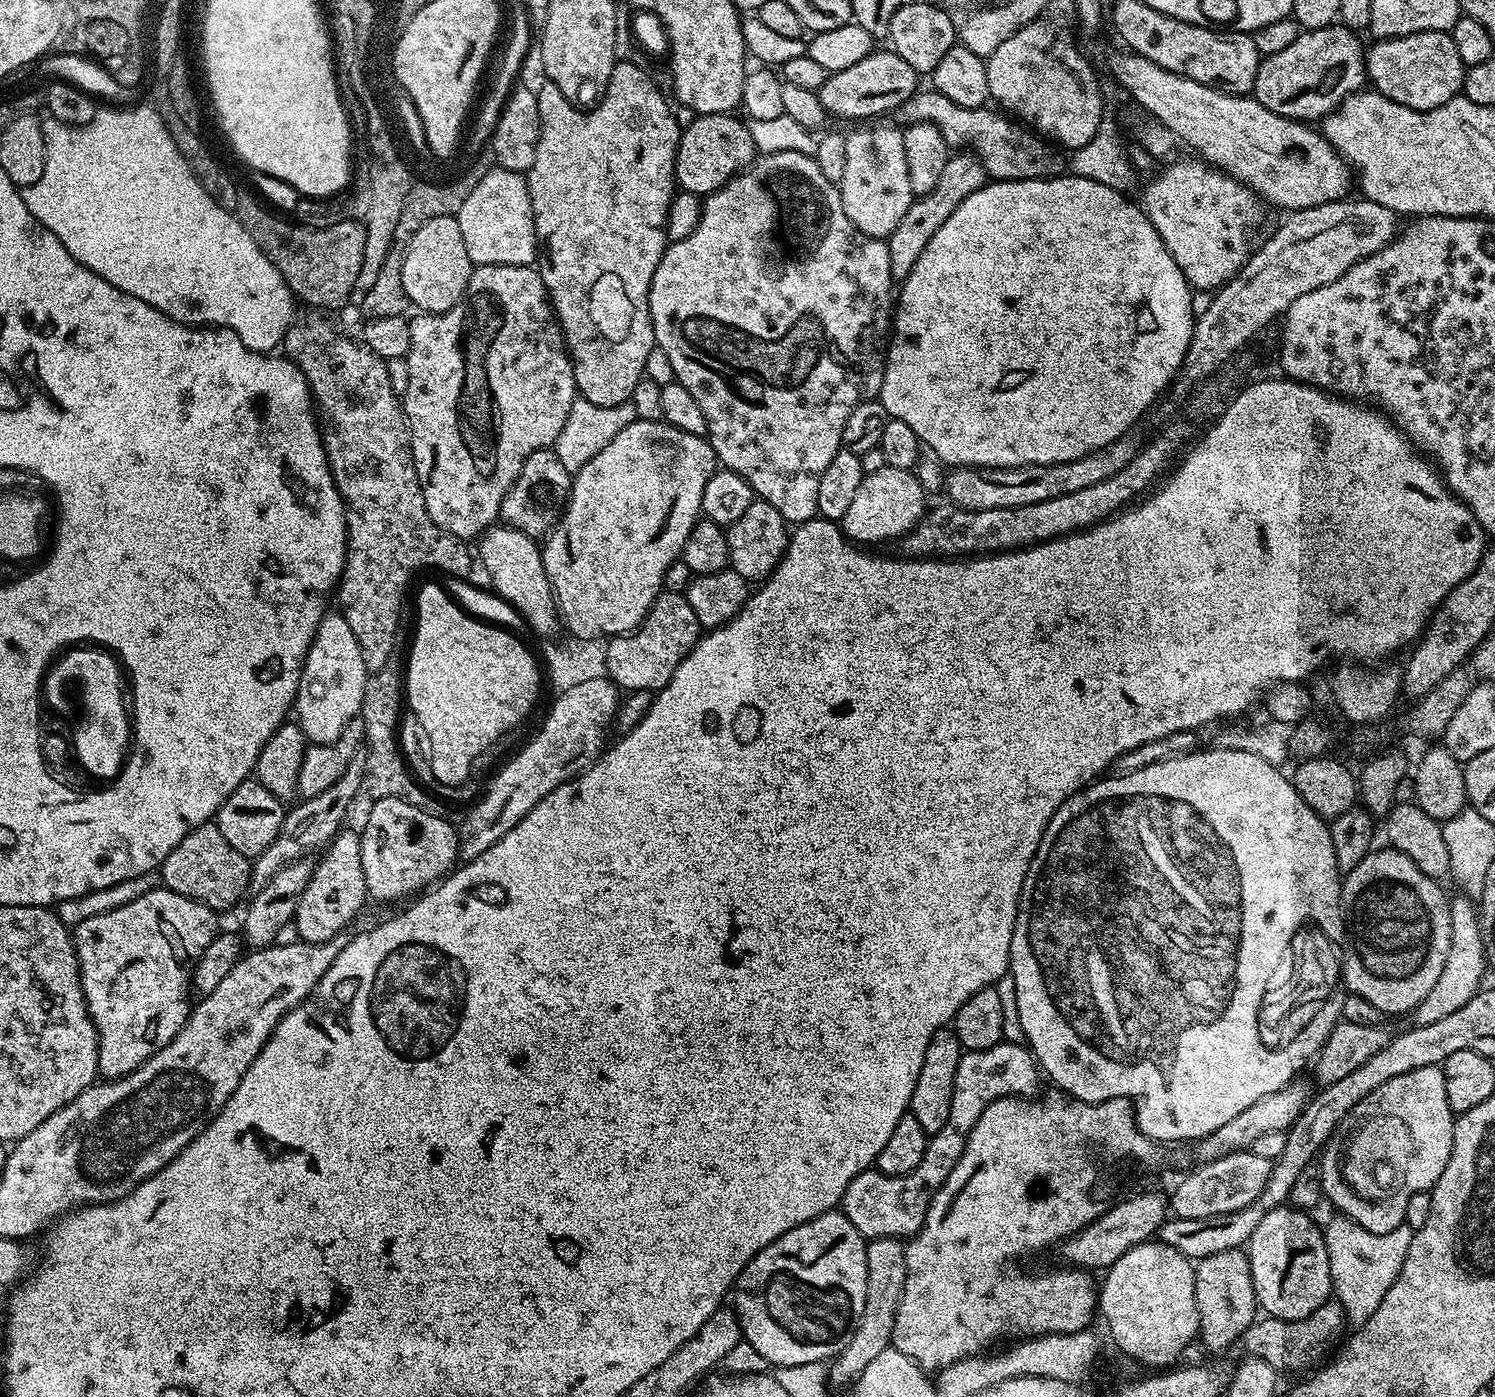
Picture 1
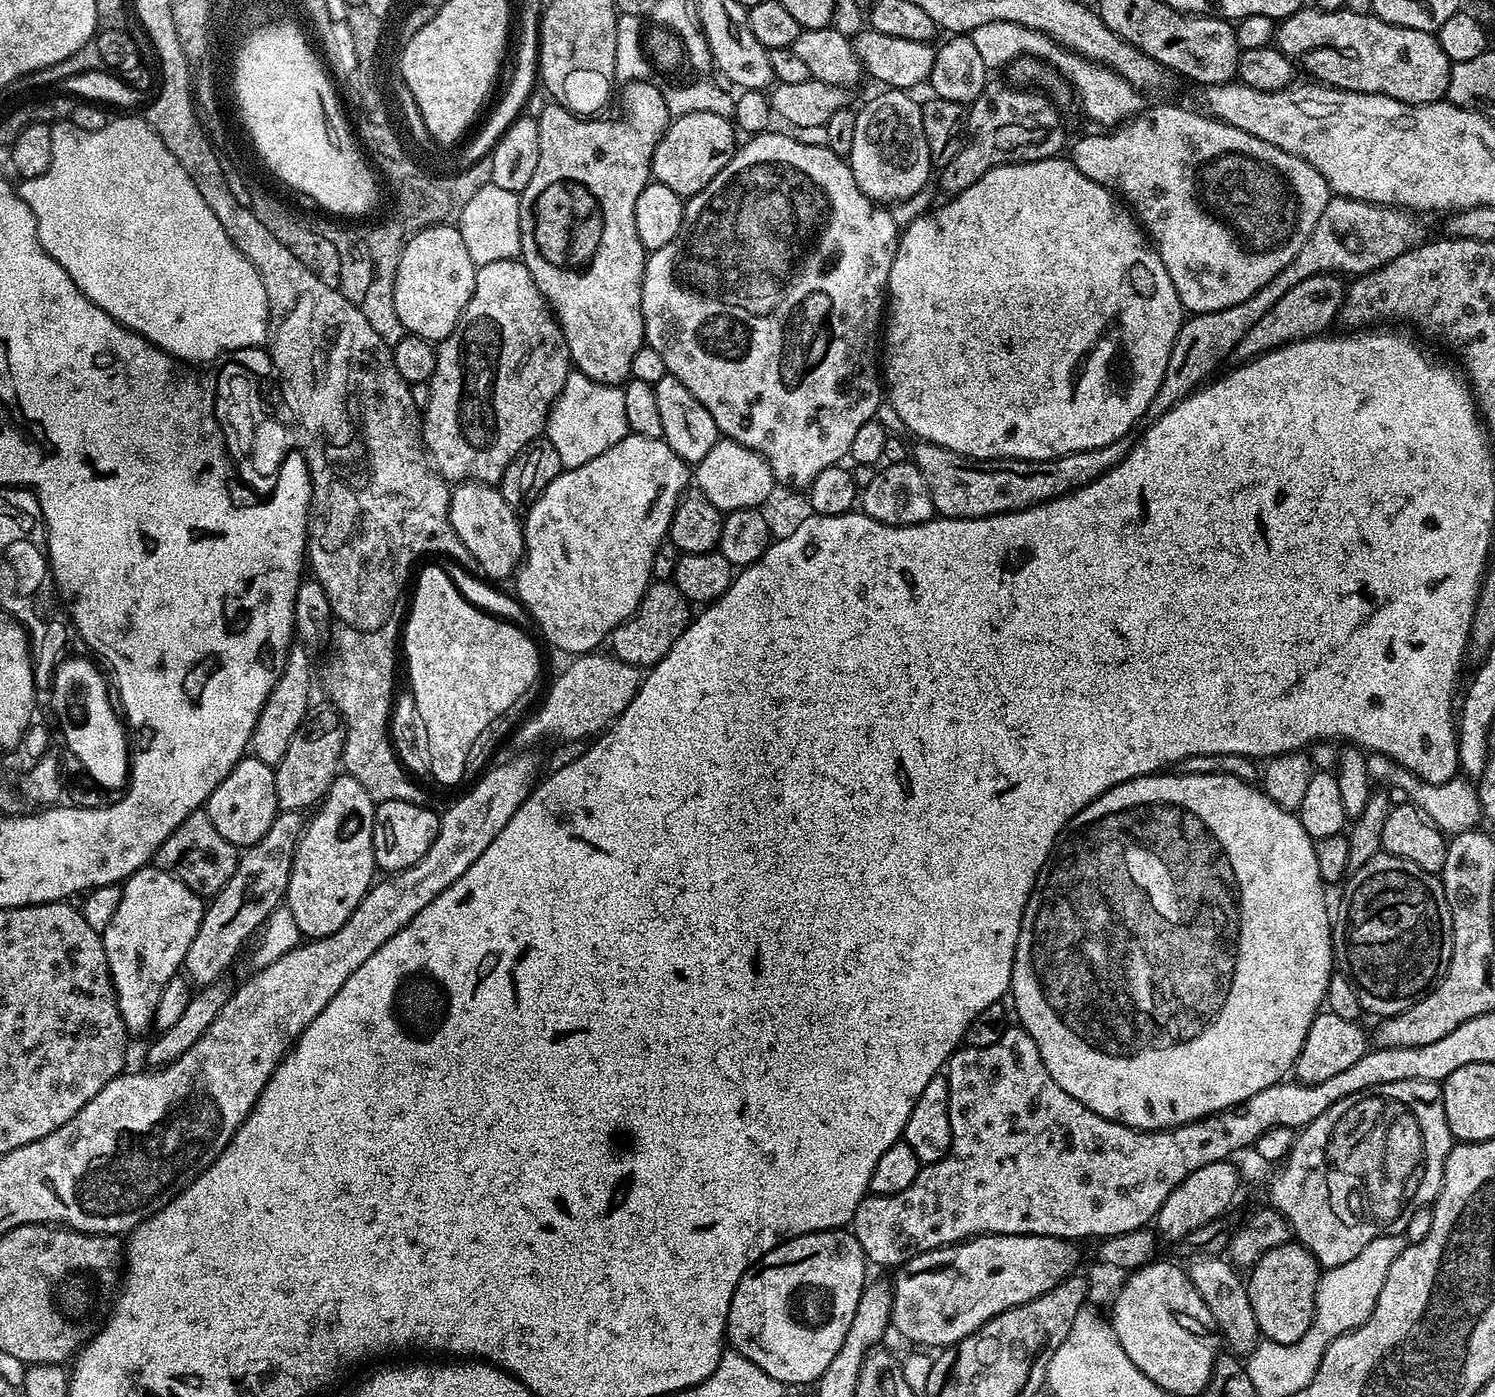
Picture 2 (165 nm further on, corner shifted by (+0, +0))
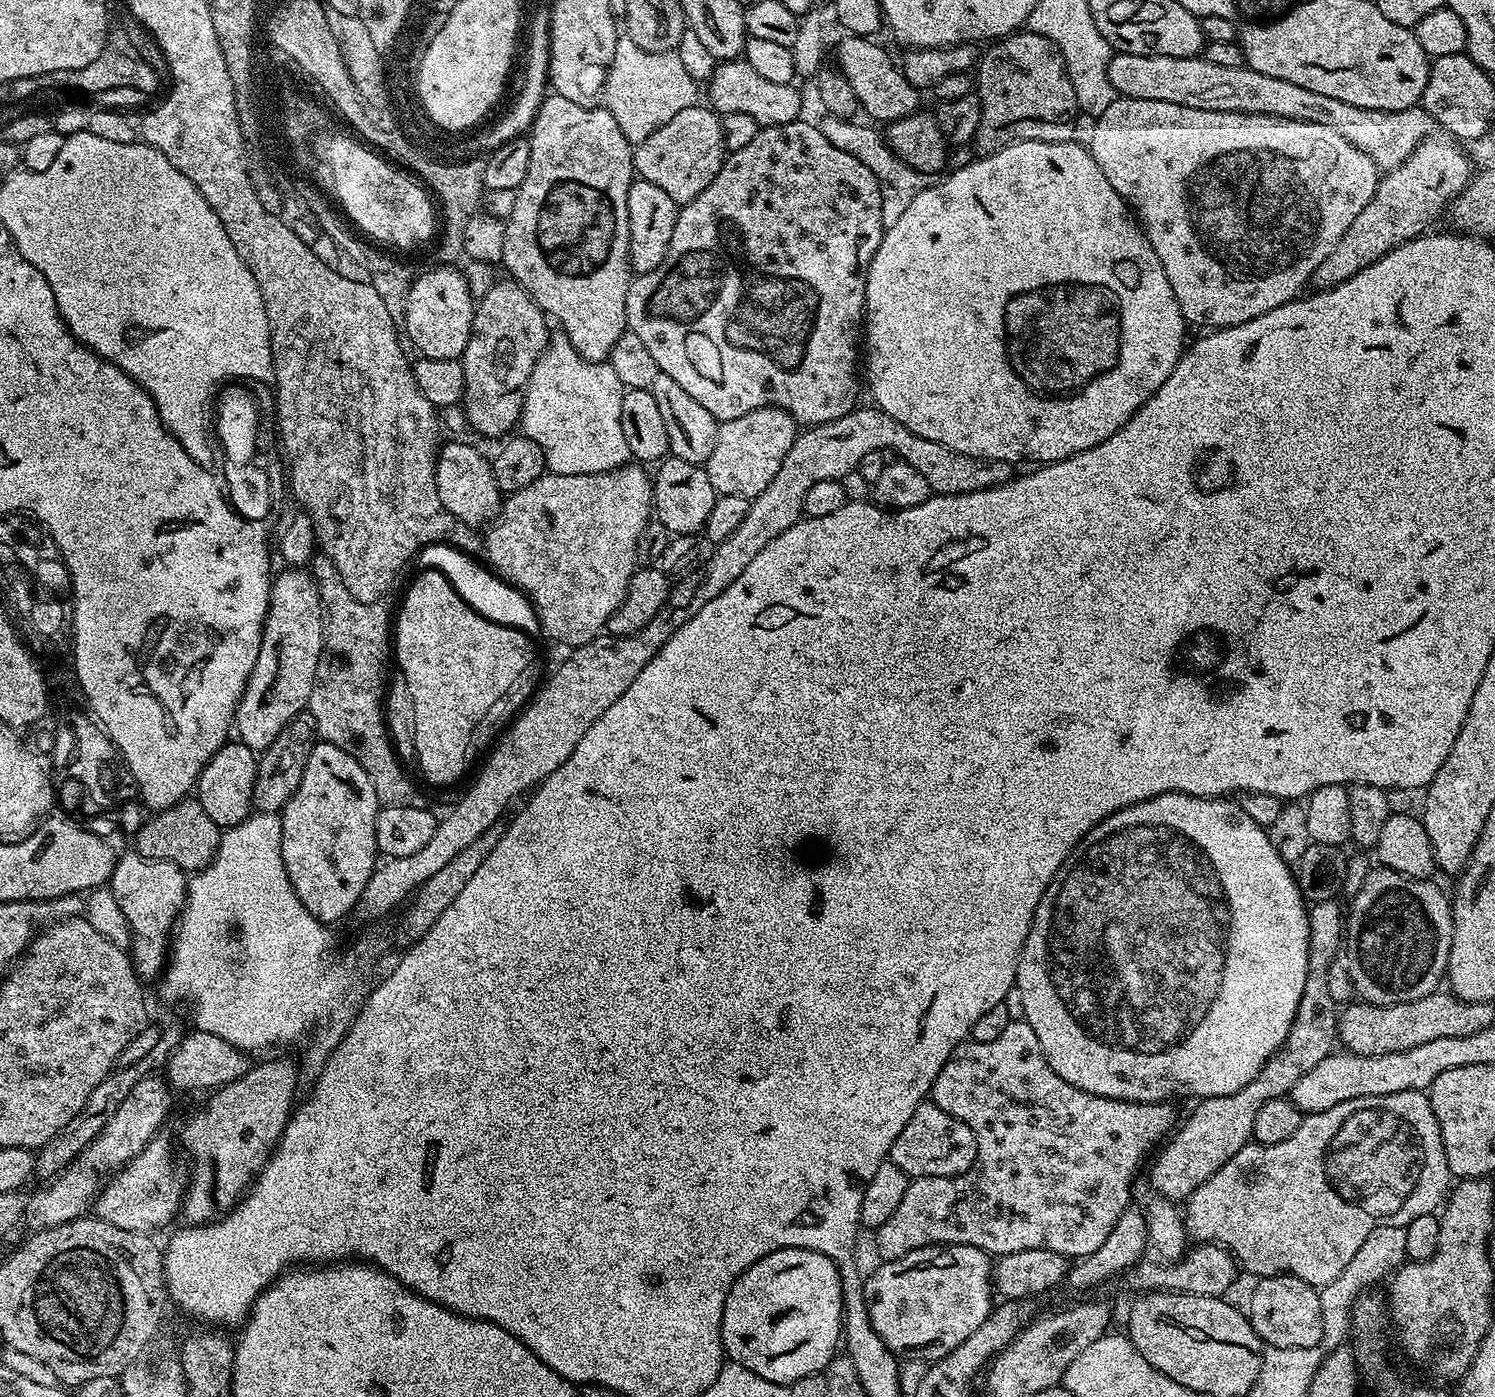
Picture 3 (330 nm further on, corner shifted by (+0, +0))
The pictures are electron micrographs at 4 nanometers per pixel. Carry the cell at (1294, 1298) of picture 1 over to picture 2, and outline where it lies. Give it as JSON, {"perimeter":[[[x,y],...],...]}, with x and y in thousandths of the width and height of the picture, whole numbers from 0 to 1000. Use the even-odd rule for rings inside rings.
{"perimeter":[[[869,889],[852,892],[838,905],[833,920],[839,943],[843,950],[843,956],[852,962],[865,962],[876,952],[880,940],[880,921],[884,913],[884,908],[880,900]]]}

